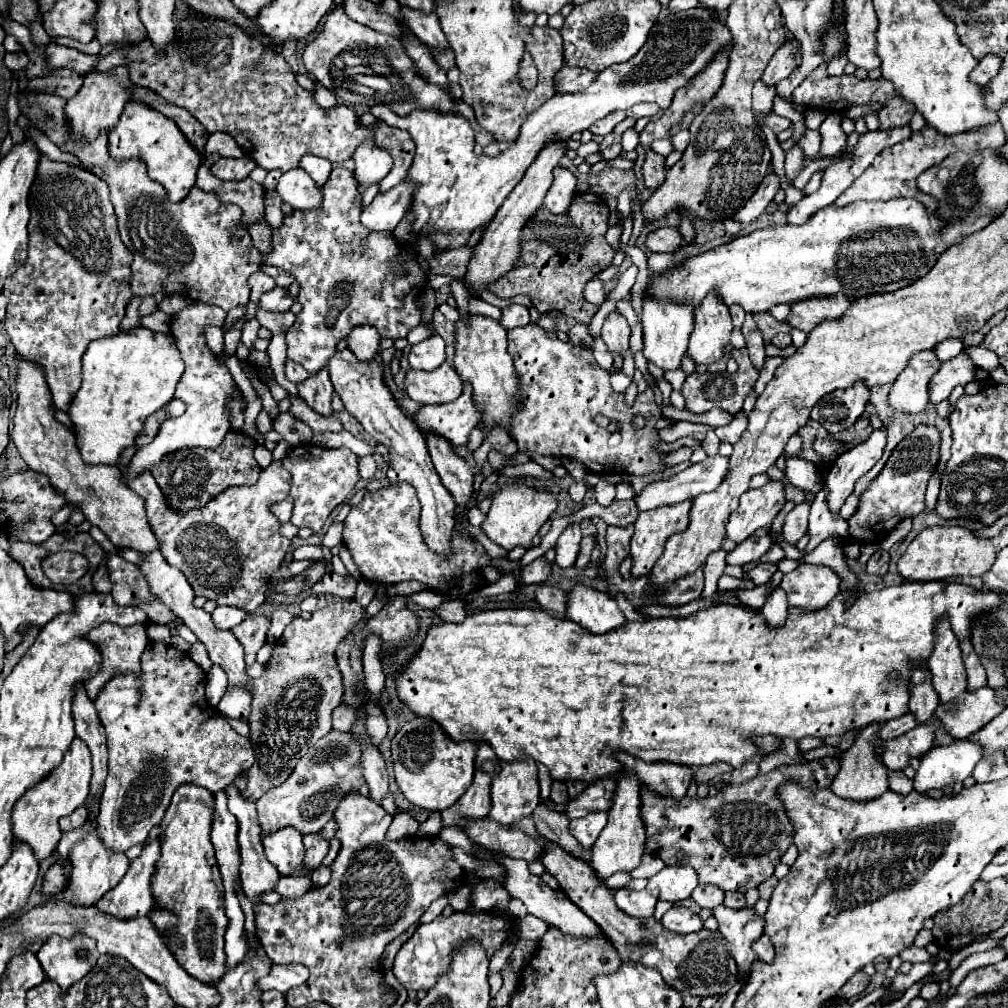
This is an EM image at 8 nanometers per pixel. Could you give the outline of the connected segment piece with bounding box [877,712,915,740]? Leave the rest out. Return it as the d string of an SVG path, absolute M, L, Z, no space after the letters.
M907 712L905 716L899 716L899 718L893 718L893 720L885 722L885 724L881 724L877 736L883 738L883 740L893 740L893 738L901 736L903 732L907 732L911 728L915 728L915 718L913 718L911 712Z

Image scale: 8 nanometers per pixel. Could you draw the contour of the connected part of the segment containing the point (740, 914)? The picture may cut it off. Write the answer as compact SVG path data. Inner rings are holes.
M723 904L713 908L713 918L719 922L719 932L731 944L731 954L739 966L739 972L749 974L751 964L757 960L751 944L763 934L763 918L757 916L755 910L731 910Z

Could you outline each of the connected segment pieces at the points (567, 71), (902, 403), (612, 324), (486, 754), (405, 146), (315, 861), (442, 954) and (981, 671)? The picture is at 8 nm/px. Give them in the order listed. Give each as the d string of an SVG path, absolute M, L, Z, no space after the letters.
M563 66L557 72L557 92L577 92L577 90L585 90L591 82L593 76L597 76L597 72L587 70L587 68L569 68Z
M923 350L911 356L909 366L897 376L889 392L889 406L901 414L919 414L929 404L929 380L941 366L933 350Z
M611 312L603 324L601 338L613 356L615 354L623 356L629 350L629 334L631 334L631 328L627 320L619 312Z
M479 742L479 748L477 748L477 758L475 758L475 764L483 764L485 760L491 760L491 762L499 764L499 758L495 756L493 748L491 748L489 744L485 744L485 742Z
M371 112L361 114L359 122L363 126L369 126L369 124L375 126L375 144L379 148L383 148L385 152L389 152L393 158L391 172L385 176L385 180L379 182L379 190L387 192L393 186L403 182L403 178L409 170L409 164L413 162L413 140L409 138L409 132L389 128L385 122L377 122Z
M307 834L307 836L303 836L303 844L306 848L303 870L313 872L315 868L319 867L321 860L325 858L325 854L329 850L329 842L321 840L317 834Z
M453 912L449 918L437 916L429 924L421 924L415 934L401 946L401 950L395 956L393 974L395 978L405 986L405 990L429 990L433 984L437 984L439 976L447 974L451 968L451 956L453 950L463 948L467 942L479 942L487 958L491 958L505 942L509 942L509 918L495 916L491 912Z
M969 640L961 642L961 652L963 652L963 662L965 662L965 670L967 670L967 680L969 680L969 692L975 692L983 686L987 686L987 676L985 676L985 668L979 662L977 654L973 652L973 646Z

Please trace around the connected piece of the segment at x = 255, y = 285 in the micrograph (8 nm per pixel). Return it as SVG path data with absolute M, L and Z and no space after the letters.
M257 270L253 276L249 276L249 286L251 286L251 300L259 302L261 294L275 288L275 280L271 276L267 276L263 270Z

